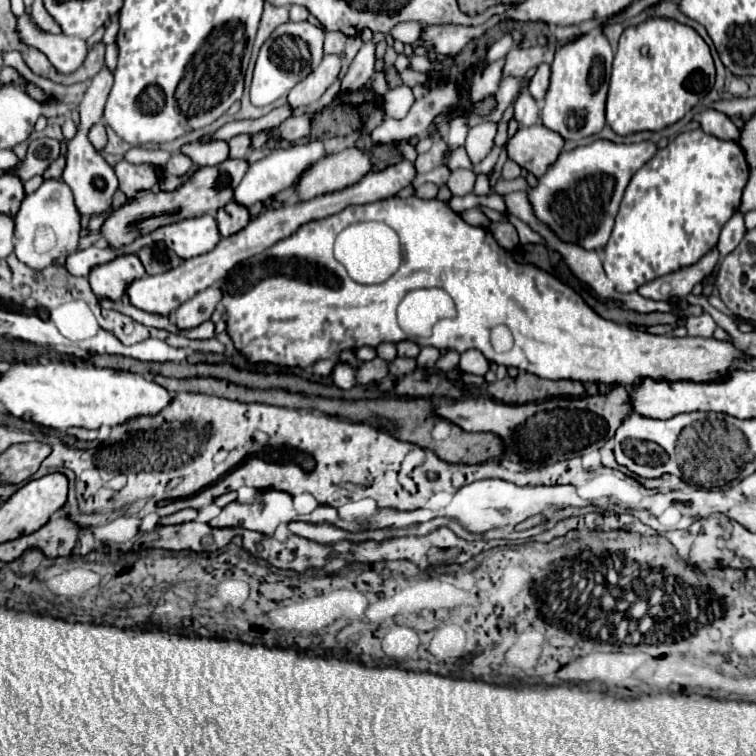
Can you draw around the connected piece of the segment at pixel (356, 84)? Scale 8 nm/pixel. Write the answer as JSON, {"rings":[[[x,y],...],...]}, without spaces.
{"rings":[[[372,40],[364,42],[364,46],[356,54],[356,58],[352,60],[348,74],[340,80],[342,94],[344,92],[356,92],[358,88],[362,88],[372,78],[372,74],[374,74],[374,60],[376,60],[374,52],[376,52],[376,44]]]}

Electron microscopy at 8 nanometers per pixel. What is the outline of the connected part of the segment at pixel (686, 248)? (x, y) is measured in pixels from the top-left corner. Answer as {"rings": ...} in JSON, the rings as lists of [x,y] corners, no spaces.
{"rings":[[[690,130],[676,136],[666,148],[642,166],[630,180],[622,198],[612,236],[604,248],[604,272],[618,292],[634,292],[642,284],[676,272],[698,262],[718,244],[722,226],[740,206],[742,190],[748,182],[748,164],[738,142],[720,140],[702,130]]]}

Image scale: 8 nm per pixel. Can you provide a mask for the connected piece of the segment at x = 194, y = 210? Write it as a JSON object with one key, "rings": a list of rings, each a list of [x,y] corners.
{"rings":[[[224,160],[222,164],[216,166],[206,166],[200,168],[200,172],[182,184],[174,192],[154,192],[150,194],[138,194],[138,198],[128,200],[122,208],[118,208],[104,224],[102,224],[102,236],[108,240],[110,246],[124,246],[130,244],[134,238],[150,234],[158,226],[178,222],[182,218],[194,218],[200,214],[216,214],[222,206],[226,206],[232,200],[234,186],[242,180],[242,174],[246,174],[248,162],[246,160]]]}

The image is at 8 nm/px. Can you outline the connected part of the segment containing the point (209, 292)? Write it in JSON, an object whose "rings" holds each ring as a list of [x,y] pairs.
{"rings":[[[210,286],[202,292],[198,292],[194,298],[186,300],[176,310],[176,326],[178,328],[194,328],[202,322],[210,320],[216,306],[222,302],[222,290],[220,286]]]}

